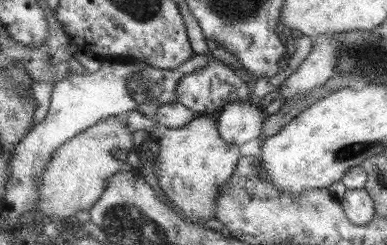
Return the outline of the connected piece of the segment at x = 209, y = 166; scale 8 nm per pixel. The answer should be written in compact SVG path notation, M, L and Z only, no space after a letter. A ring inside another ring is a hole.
M195 115L189 123L169 129L157 122L149 132L158 156L158 185L177 207L182 220L199 224L200 219L214 218L214 197L218 187L233 173L240 158L237 146L229 145L218 134L215 115Z

